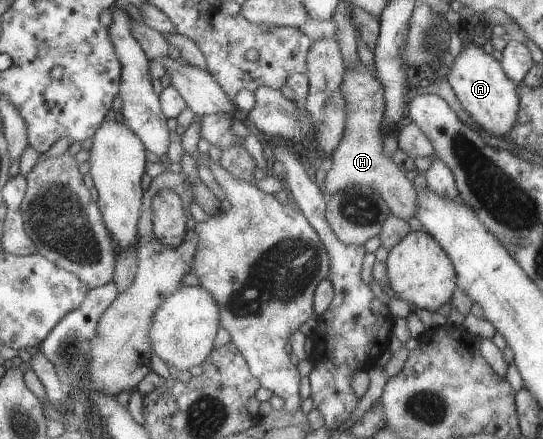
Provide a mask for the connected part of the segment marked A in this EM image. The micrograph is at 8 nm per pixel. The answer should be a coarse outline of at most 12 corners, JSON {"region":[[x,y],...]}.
{"region":[[480,42],[463,44],[444,76],[483,129],[506,135],[517,83]]}

